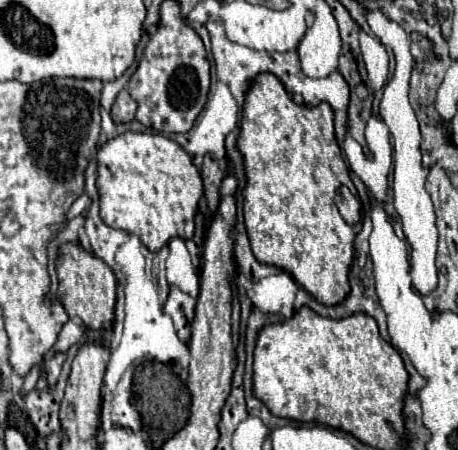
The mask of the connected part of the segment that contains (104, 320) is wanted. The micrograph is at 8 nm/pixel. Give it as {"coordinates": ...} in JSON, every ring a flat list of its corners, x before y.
{"coordinates":[[64,245,60,249,60,259,56,261,56,271,60,279,58,299,62,301,66,313,70,317,82,319,82,323,90,329,112,329,114,309,116,309,116,287,118,279,114,271,104,265,98,257,82,249,80,245]]}

